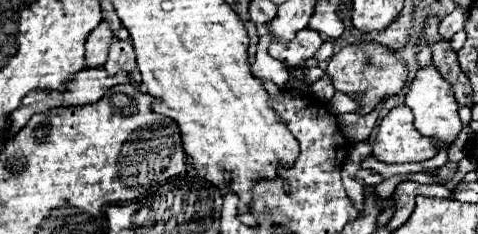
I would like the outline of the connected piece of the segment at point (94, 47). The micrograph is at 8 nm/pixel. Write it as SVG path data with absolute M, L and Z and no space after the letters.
M105 21L99 23L99 27L95 27L89 37L87 37L87 53L85 53L85 61L87 67L103 67L105 59L107 59L107 51L109 51L109 43L113 39L113 31L109 29L109 25Z

